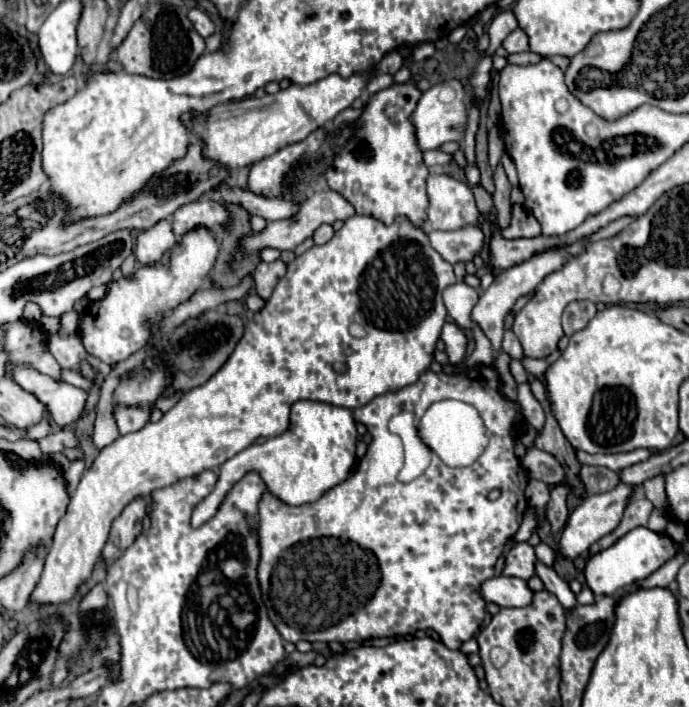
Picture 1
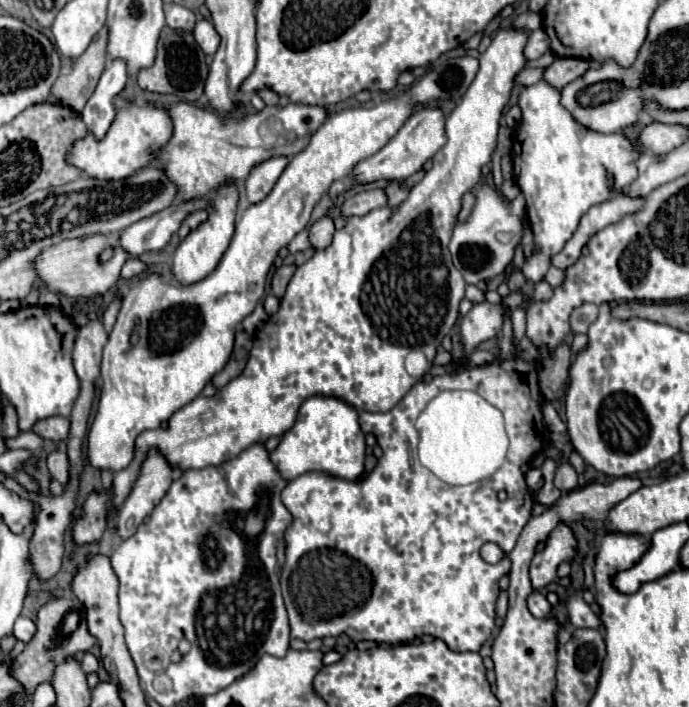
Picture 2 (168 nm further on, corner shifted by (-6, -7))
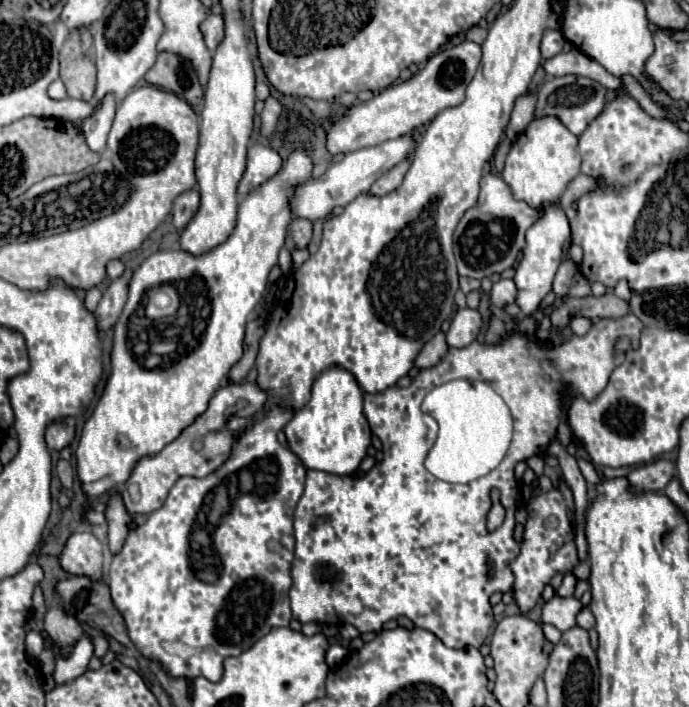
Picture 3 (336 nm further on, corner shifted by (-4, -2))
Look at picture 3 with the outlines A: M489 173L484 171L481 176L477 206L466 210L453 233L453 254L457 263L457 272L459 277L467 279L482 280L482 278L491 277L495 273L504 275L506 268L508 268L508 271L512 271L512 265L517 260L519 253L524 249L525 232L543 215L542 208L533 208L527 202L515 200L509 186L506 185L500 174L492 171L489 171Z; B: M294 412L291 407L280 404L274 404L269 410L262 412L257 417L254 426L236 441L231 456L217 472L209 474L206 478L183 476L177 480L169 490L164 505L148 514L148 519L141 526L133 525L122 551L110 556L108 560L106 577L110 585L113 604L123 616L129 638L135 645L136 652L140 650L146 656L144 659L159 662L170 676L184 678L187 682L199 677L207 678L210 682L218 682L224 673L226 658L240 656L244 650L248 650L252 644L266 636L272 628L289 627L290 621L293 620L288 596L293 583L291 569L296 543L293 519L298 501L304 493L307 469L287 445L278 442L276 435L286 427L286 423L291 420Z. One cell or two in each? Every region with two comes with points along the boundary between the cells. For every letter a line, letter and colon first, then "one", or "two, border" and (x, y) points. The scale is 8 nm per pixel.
A: one
B: one

